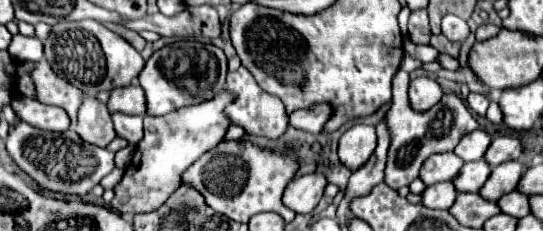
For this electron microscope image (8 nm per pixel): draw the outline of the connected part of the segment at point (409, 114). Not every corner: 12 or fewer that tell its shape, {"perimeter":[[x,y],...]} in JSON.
{"perimeter":[[409,73],[393,79],[385,183],[411,185],[429,155],[479,127],[455,93],[427,111],[409,103]]}

